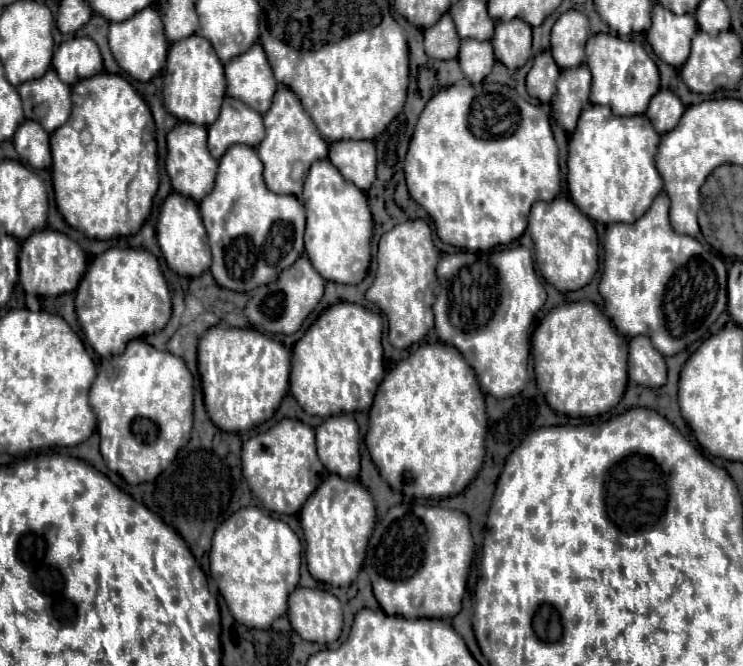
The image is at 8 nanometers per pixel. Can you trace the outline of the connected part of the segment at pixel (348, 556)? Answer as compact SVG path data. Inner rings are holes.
M329 475L307 499L299 513L305 533L305 557L309 573L327 585L345 587L357 579L365 559L369 535L375 527L375 503L371 493L355 479Z

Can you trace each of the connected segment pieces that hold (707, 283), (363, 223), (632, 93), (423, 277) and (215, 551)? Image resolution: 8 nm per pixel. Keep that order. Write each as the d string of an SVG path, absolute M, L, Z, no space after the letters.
M665 193L657 195L649 211L637 219L635 223L613 223L605 233L605 261L603 275L599 281L599 293L605 301L605 315L617 327L617 331L625 337L633 335L649 335L653 339L653 347L661 351L661 355L671 357L691 343L703 339L709 327L717 321L717 317L727 309L727 267L713 253L705 251L705 247L689 237L677 235L669 225L669 197Z
M319 159L311 165L305 179L303 203L307 211L305 253L315 271L325 281L347 285L361 283L371 263L373 219L367 205L367 195L343 179L343 175L329 163L329 159Z
M597 33L589 37L585 53L585 63L593 75L591 103L609 105L615 115L643 115L649 99L659 91L659 71L647 51L632 39Z
M409 219L399 223L379 239L377 271L365 297L387 315L389 341L397 349L407 349L421 341L433 327L431 307L435 303L435 267L439 255L441 253L431 239L431 227L423 219Z
M251 505L239 509L217 527L209 561L211 577L235 621L251 629L265 629L287 613L289 591L299 585L301 541L287 523L273 519Z

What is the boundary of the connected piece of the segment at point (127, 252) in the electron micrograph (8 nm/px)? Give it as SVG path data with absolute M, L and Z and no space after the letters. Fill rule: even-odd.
M107 249L92 258L75 295L77 319L101 357L119 355L131 339L157 333L171 317L171 295L157 259L145 249Z

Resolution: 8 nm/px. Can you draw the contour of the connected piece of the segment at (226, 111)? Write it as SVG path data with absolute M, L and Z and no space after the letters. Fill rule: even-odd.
M225 97L219 119L207 127L209 131L209 151L215 159L237 143L257 147L265 137L265 127L261 123L261 113L253 111L239 99Z

